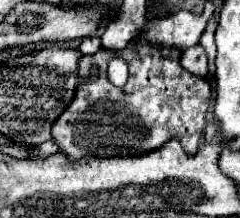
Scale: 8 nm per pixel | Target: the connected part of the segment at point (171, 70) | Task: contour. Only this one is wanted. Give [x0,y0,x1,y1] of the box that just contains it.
[52,35,212,159]

